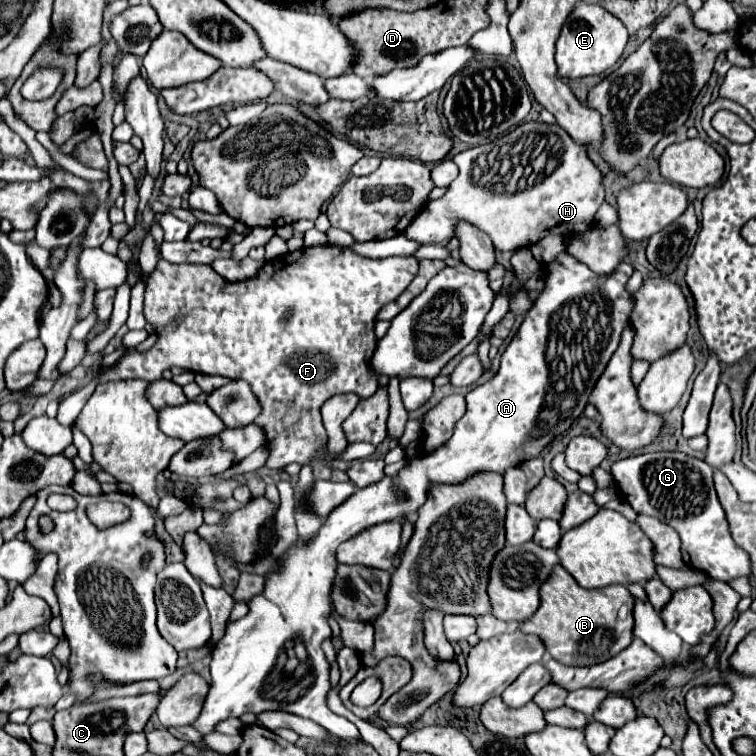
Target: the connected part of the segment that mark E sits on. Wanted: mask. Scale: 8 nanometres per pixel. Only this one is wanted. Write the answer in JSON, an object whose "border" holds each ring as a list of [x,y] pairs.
{"border":[[[578,4],[568,16],[558,42],[556,42],[556,66],[560,78],[584,78],[590,74],[602,74],[612,68],[624,52],[628,42],[626,26],[608,10],[594,4]]]}

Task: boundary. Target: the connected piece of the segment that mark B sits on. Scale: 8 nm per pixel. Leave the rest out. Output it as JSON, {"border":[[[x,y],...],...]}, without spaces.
{"border":[[[556,566],[540,588],[540,608],[522,624],[522,632],[542,636],[548,654],[566,666],[592,666],[620,654],[632,642],[634,598],[626,586],[584,590],[574,576]]]}

